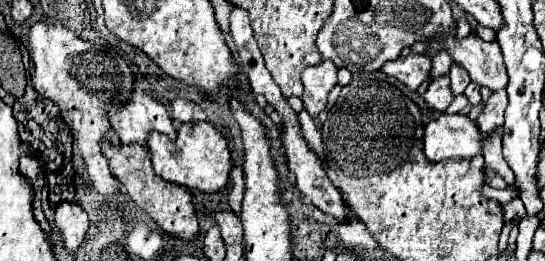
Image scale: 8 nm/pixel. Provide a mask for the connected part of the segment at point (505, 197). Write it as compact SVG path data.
M513 185L511 189L491 189L491 187L482 187L481 193L487 198L495 199L503 205L503 203L509 203L511 201L511 195L517 193L517 187Z

